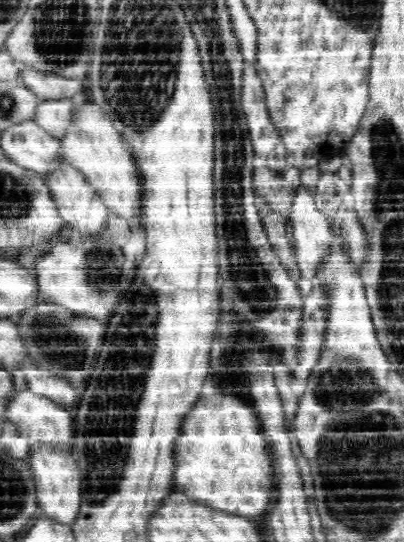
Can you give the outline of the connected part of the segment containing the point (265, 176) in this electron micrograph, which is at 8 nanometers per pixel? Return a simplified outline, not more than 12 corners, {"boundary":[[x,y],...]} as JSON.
{"boundary":[[255,168],[259,198],[290,222],[300,169]]}

